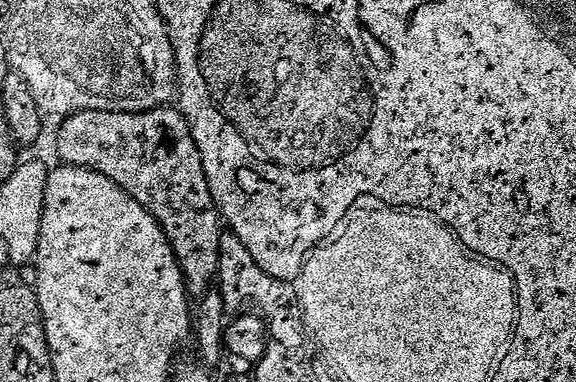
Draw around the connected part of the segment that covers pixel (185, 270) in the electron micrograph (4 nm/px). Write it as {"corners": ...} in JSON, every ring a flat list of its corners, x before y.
{"corners":[[169,109,71,114,58,123,55,150,62,165,97,172,137,200,162,228,183,274,188,295,202,296,208,293,219,273,221,219,207,187,203,160,191,136,191,127,178,109]]}

